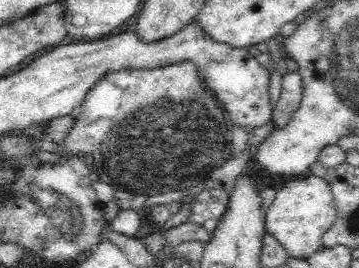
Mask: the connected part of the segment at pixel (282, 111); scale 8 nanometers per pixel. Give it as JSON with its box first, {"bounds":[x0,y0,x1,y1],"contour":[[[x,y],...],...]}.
{"bounds":[272,71,303,128],"contour":[[[288,71],[281,76],[281,97],[273,112],[272,125],[275,128],[284,128],[291,119],[291,116],[299,110],[303,100],[303,79],[299,71]]]}

